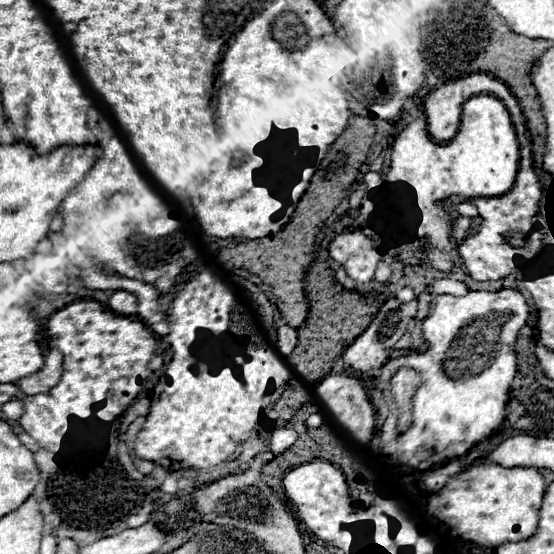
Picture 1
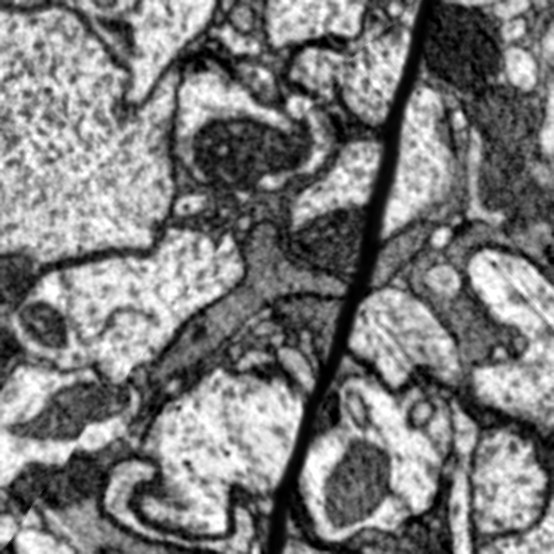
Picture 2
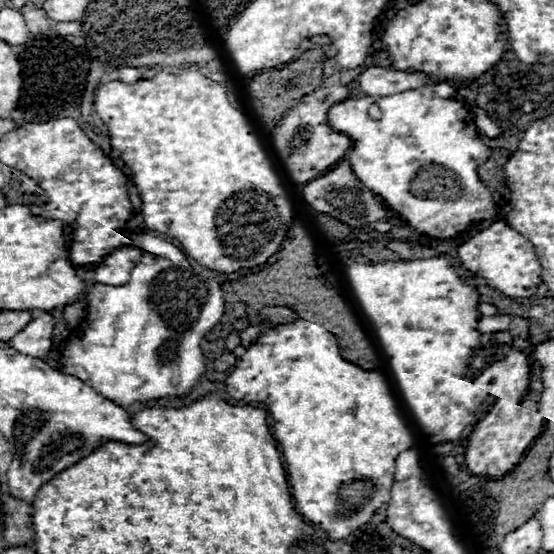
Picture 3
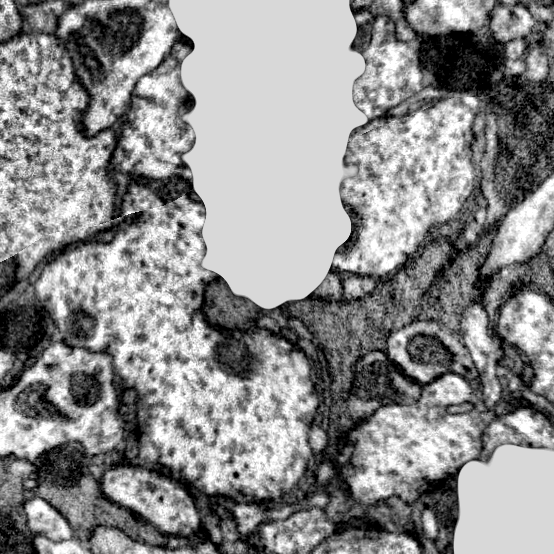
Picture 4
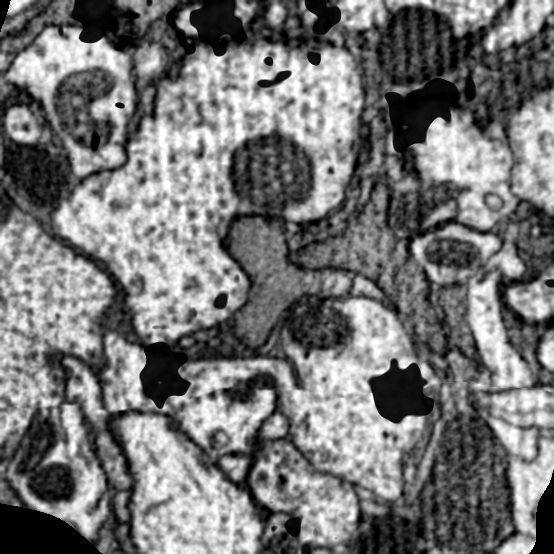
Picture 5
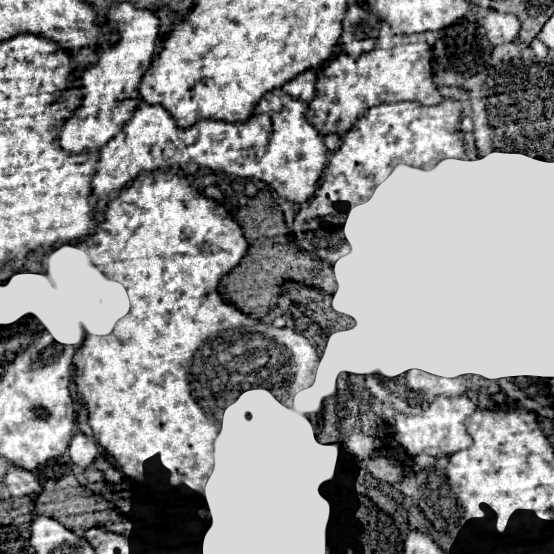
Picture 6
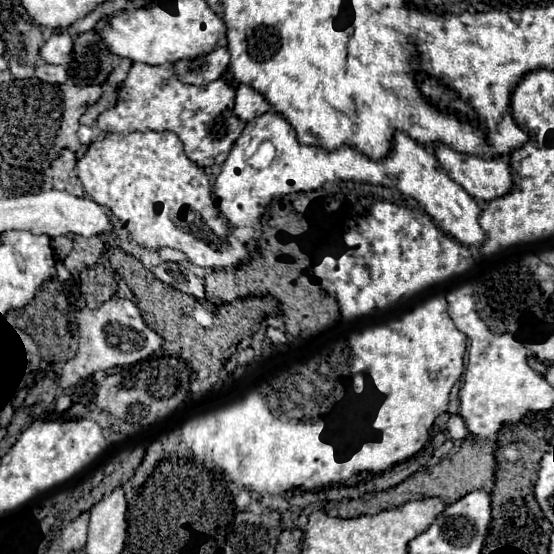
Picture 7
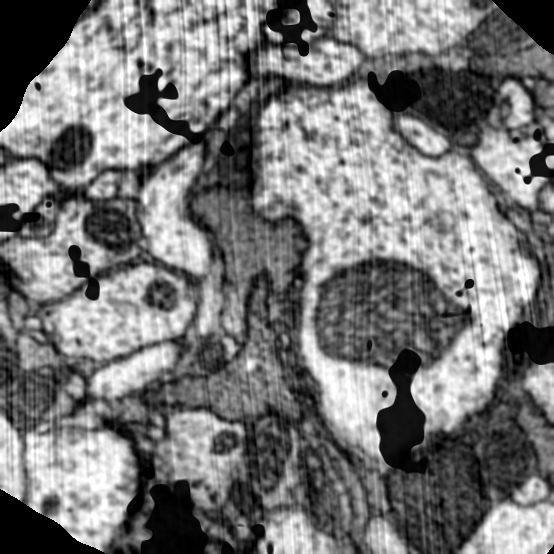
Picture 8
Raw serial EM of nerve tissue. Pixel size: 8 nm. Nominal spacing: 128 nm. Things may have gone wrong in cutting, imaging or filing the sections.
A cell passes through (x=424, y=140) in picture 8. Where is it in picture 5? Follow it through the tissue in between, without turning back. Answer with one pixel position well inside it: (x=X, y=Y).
(x=71, y=91)

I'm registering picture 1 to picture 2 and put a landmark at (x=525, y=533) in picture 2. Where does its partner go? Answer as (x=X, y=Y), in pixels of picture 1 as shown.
(x=542, y=526)

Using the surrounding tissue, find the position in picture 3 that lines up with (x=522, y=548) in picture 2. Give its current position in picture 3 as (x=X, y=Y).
(x=523, y=14)

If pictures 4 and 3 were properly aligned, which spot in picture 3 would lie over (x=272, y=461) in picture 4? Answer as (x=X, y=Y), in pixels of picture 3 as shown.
(x=441, y=289)

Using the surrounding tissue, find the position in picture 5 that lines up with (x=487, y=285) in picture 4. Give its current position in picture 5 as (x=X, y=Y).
(x=489, y=329)

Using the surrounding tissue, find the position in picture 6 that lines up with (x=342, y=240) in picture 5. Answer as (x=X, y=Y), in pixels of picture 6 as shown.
(x=320, y=327)

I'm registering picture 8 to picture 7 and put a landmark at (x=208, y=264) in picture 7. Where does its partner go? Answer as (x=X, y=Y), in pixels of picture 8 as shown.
(x=222, y=315)

